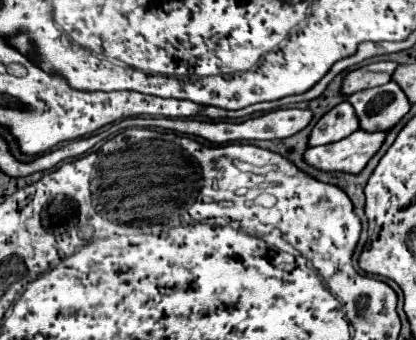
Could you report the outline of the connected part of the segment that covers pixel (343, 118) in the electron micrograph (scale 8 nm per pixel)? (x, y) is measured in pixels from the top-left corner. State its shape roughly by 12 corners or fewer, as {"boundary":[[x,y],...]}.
{"boundary":[[348,101],[312,127],[308,145],[336,143],[358,129]]}

